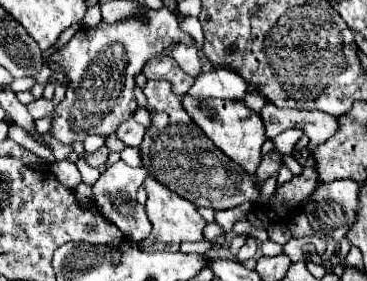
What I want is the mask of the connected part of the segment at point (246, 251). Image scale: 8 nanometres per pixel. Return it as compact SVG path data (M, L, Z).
M248 236L246 238L246 244L240 248L240 252L238 252L238 262L244 262L244 260L248 260L248 258L252 258L254 254L256 254L256 250L258 250L258 244L256 244L256 240L252 238L252 236Z

